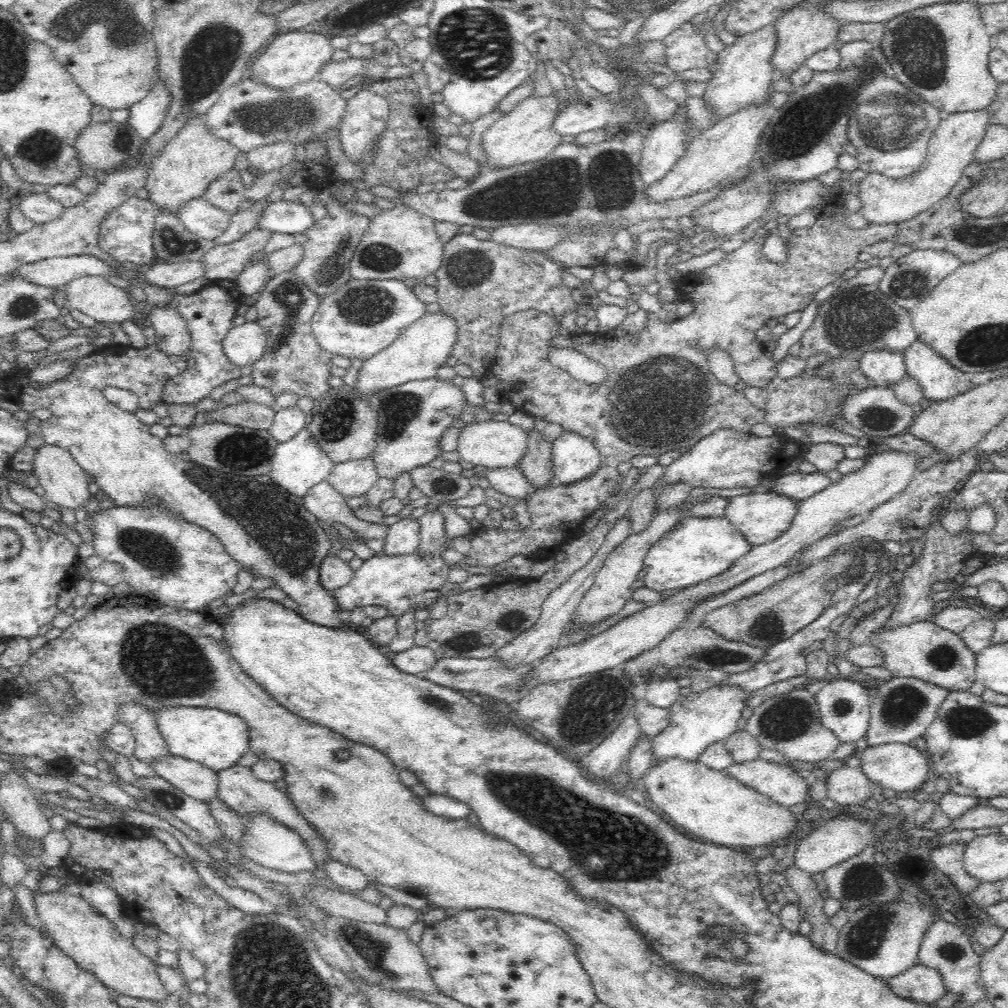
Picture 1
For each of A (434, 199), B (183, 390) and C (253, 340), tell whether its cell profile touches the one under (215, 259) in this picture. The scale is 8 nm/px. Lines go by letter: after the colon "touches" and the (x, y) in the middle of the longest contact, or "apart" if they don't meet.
A: apart
B: touches (223, 279)
C: apart

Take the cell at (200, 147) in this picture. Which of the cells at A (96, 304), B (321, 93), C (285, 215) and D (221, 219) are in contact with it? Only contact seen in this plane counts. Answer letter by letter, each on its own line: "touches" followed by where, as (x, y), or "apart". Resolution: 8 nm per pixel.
A: apart
B: touches (219, 138)
C: apart
D: touches (186, 202)

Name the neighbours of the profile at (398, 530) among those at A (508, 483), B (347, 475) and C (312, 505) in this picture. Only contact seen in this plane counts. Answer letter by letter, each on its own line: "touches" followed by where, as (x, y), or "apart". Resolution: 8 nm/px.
A: apart
B: apart
C: touches (387, 533)

